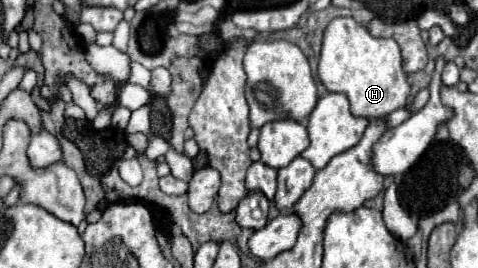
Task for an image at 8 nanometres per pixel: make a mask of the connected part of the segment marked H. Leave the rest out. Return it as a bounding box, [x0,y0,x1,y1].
[319,17,409,119]

